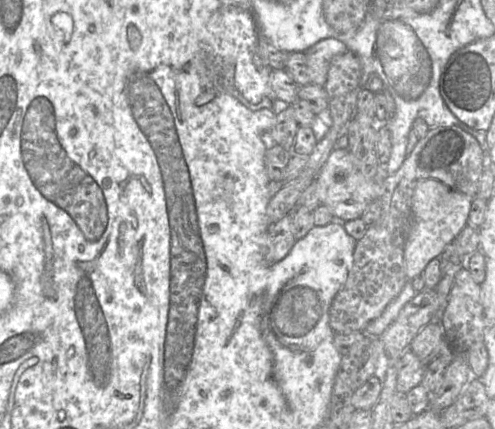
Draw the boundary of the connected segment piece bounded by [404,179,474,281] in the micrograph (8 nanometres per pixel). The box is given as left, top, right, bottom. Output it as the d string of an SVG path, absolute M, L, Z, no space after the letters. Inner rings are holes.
M423 179L418 182L412 197L412 221L404 246L408 281L422 274L432 259L439 258L446 246L467 225L473 198L435 179Z

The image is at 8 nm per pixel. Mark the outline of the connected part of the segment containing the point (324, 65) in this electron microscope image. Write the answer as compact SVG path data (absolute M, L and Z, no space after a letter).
M326 38L304 51L310 84L324 86L331 60L347 51L346 45L334 38Z

